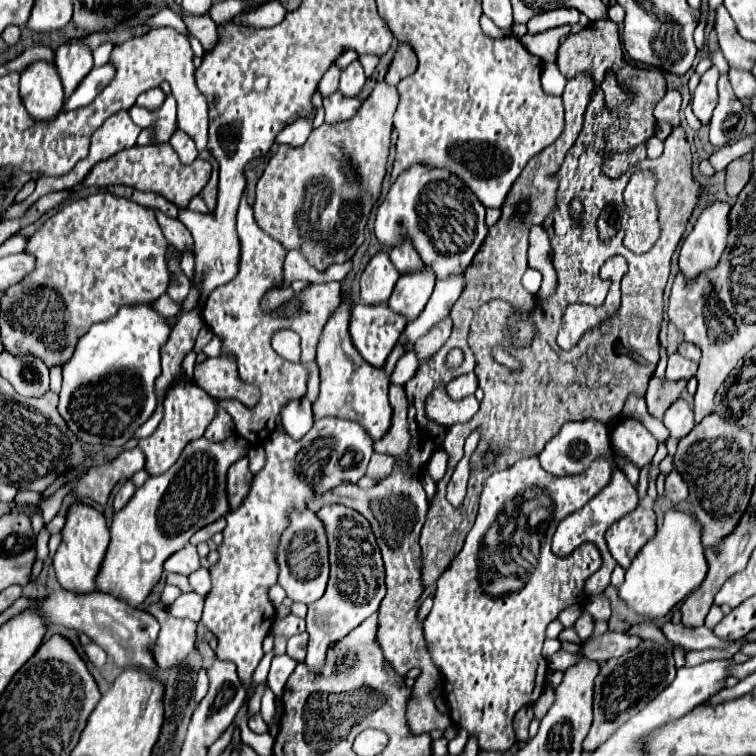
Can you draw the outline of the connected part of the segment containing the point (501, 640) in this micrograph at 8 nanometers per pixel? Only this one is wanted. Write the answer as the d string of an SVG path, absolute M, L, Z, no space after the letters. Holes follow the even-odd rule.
M602 456L602 458L595 459L582 474L556 477L542 470L542 466L538 464L538 458L522 458L512 468L492 474L484 486L478 518L466 536L464 548L458 552L456 560L452 560L450 566L436 580L438 588L436 588L436 596L434 596L434 606L432 606L432 612L428 614L428 618L424 620L426 642L432 652L434 664L440 666L440 670L444 674L444 698L450 706L450 718L458 728L464 728L464 730L468 730L468 734L474 734L478 738L480 750L500 750L500 752L510 750L512 744L516 742L514 730L512 730L516 712L522 706L534 704L540 698L540 694L544 692L548 664L546 664L546 658L542 656L542 642L546 638L546 626L552 620L556 620L558 614L562 610L566 610L568 606L582 604L586 600L584 582L602 564L598 548L594 544L582 544L570 556L558 558L552 554L550 542L552 542L558 522L562 518L566 518L568 514L580 510L588 500L592 500L610 482L612 470L614 470L612 460ZM524 488L530 488L530 490L538 488L544 492L546 506L550 506L546 510L552 512L552 506L554 506L554 520L546 520L548 528L540 542L538 556L536 558L532 554L528 556L532 566L528 566L528 570L512 572L512 584L508 584L510 592L486 592L484 582L480 580L480 546L484 540L484 532L488 532L492 526L492 520L496 520L496 516L500 516L500 512L504 512L504 504L508 500L512 500L512 496L520 496L520 492L524 492Z

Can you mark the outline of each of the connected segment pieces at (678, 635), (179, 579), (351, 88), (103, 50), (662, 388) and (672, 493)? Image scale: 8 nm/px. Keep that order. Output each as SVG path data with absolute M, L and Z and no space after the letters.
M666 622L660 626L662 634L674 644L674 646L680 646L684 648L686 652L692 652L692 650L704 650L704 648L726 648L730 646L732 642L720 642L716 640L716 636L712 634L710 628L706 626L700 626L692 632L684 630L682 624L672 624L672 622Z
M168 573L166 577L166 583L178 586L182 593L189 593L192 591L188 578L181 574Z
M352 62L340 76L340 92L346 98L354 98L354 96L360 94L364 82L366 82L366 76L364 76L362 64L360 62Z
M102 42L96 50L94 50L94 64L96 66L104 66L108 60L110 60L110 52L112 52L112 48L114 48L116 44L114 42Z
M656 376L650 380L648 384L648 392L646 392L646 402L648 402L648 410L652 416L662 418L666 408L672 404L672 400L676 400L680 396L680 392L686 390L686 382L660 382Z
M672 470L666 478L666 496L670 496L674 504L680 504L688 498L688 484L676 470Z

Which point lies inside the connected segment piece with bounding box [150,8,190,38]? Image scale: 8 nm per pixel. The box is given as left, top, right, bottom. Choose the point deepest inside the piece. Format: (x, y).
(165, 17)

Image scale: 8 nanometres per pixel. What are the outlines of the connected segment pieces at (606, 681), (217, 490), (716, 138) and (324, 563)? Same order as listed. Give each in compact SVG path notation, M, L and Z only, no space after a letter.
M644 640L620 658L606 660L600 666L594 684L594 722L584 740L584 750L594 752L604 740L608 740L624 720L640 712L654 696L658 696L676 676L676 666L672 658L670 644L658 644L654 640Z
M238 434L222 442L198 438L186 444L180 458L158 476L150 476L130 498L130 502L114 514L112 540L98 574L96 584L102 592L120 596L130 606L140 606L164 572L164 560L188 544L194 532L216 522L230 512L226 496L228 468L248 454L250 444Z
M726 74L720 76L718 92L720 92L720 100L710 124L710 142L714 148L722 148L730 144L730 140L738 140L746 120L746 110L736 98Z
M310 510L290 512L290 524L280 536L276 562L280 568L278 584L286 590L286 596L290 600L312 604L318 598L322 598L328 582L328 542L324 524L316 516L316 512Z

